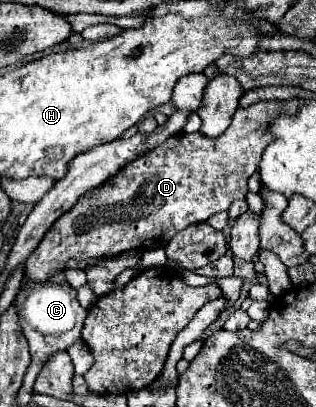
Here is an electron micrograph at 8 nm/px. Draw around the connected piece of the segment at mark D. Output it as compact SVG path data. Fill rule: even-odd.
M274 100L256 102L248 108L238 108L230 128L220 138L210 140L200 132L182 132L138 160L128 162L116 176L94 188L92 196L82 196L72 210L54 222L40 246L26 260L24 278L46 282L46 278L64 272L70 258L88 260L116 256L130 248L164 248L174 234L190 224L204 222L212 214L228 210L236 198L246 196L246 182L258 168L264 148L274 140L270 134L272 122L280 114L296 114L300 106L298 100L284 104Z

